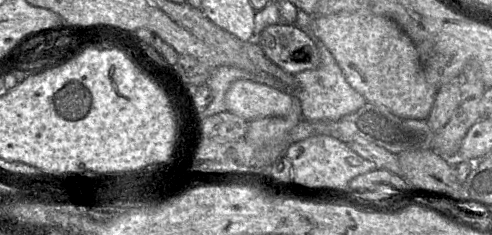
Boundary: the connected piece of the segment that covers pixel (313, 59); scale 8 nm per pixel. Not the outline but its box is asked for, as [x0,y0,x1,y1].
[259,24,321,74]

